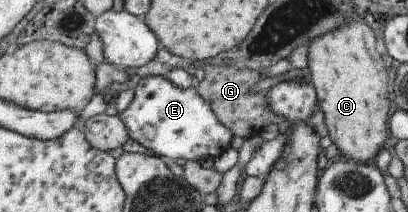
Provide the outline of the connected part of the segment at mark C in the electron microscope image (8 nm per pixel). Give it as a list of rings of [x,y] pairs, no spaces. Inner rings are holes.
[[[347,18],[339,28],[315,36],[307,46],[308,80],[317,96],[327,134],[338,154],[368,163],[387,138],[387,70],[373,30],[361,18]]]

